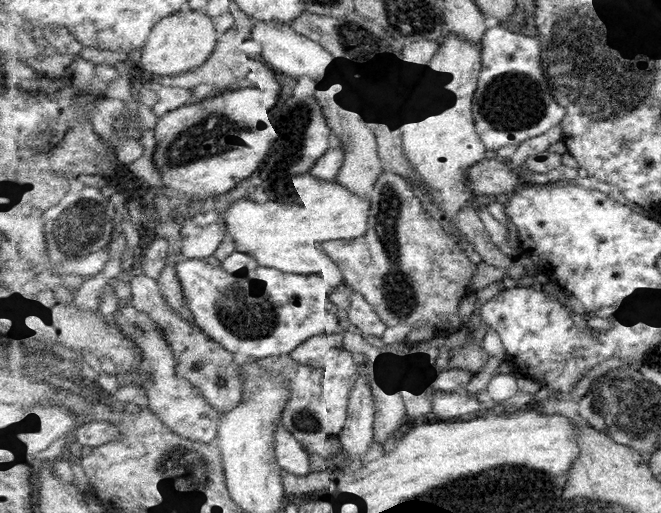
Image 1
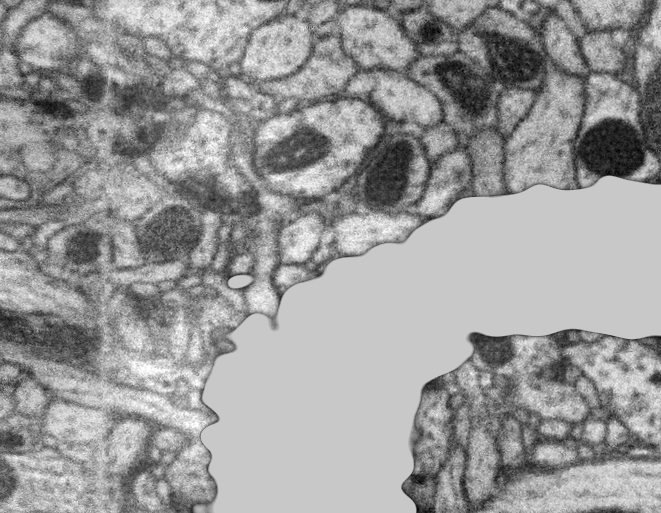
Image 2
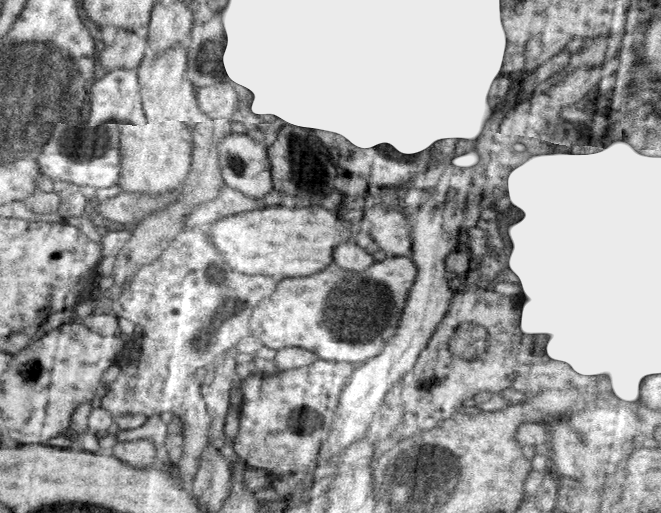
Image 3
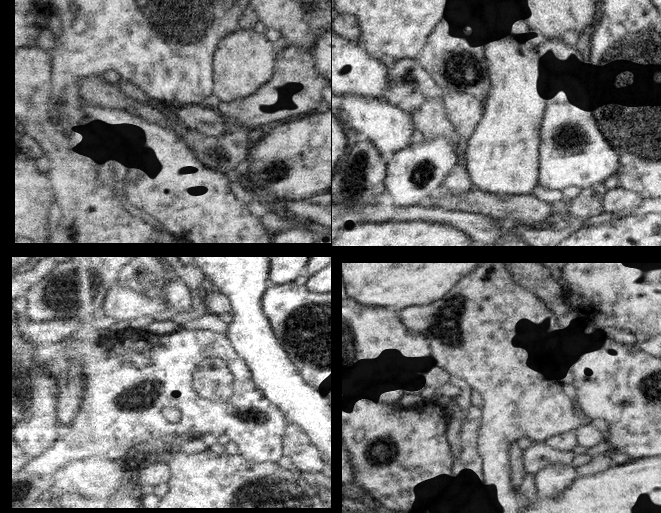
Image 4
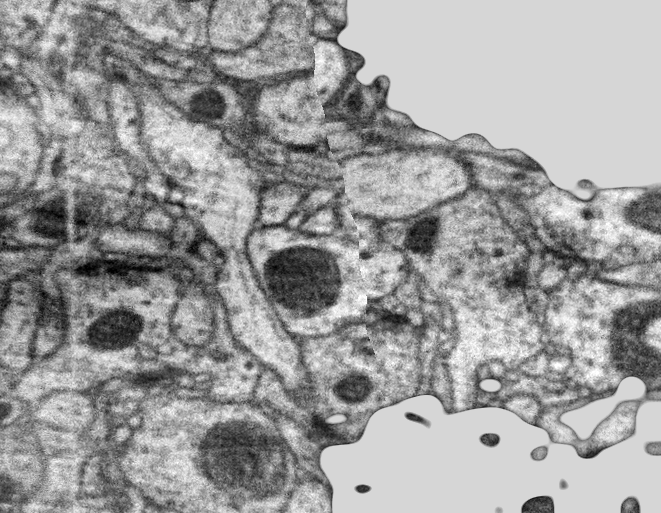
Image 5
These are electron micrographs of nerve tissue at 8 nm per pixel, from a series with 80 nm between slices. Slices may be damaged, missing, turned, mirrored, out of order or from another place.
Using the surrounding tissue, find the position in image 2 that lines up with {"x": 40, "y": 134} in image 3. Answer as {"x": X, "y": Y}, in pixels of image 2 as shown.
{"x": 656, "y": 144}

